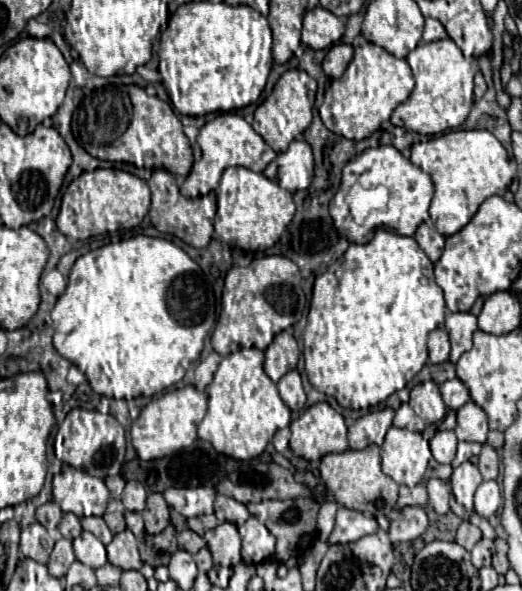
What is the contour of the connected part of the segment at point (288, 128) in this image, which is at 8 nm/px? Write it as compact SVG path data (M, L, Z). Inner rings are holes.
M287 70L275 84L271 96L255 110L253 130L261 134L275 152L285 152L289 142L293 142L312 122L316 90L317 82L303 70Z

